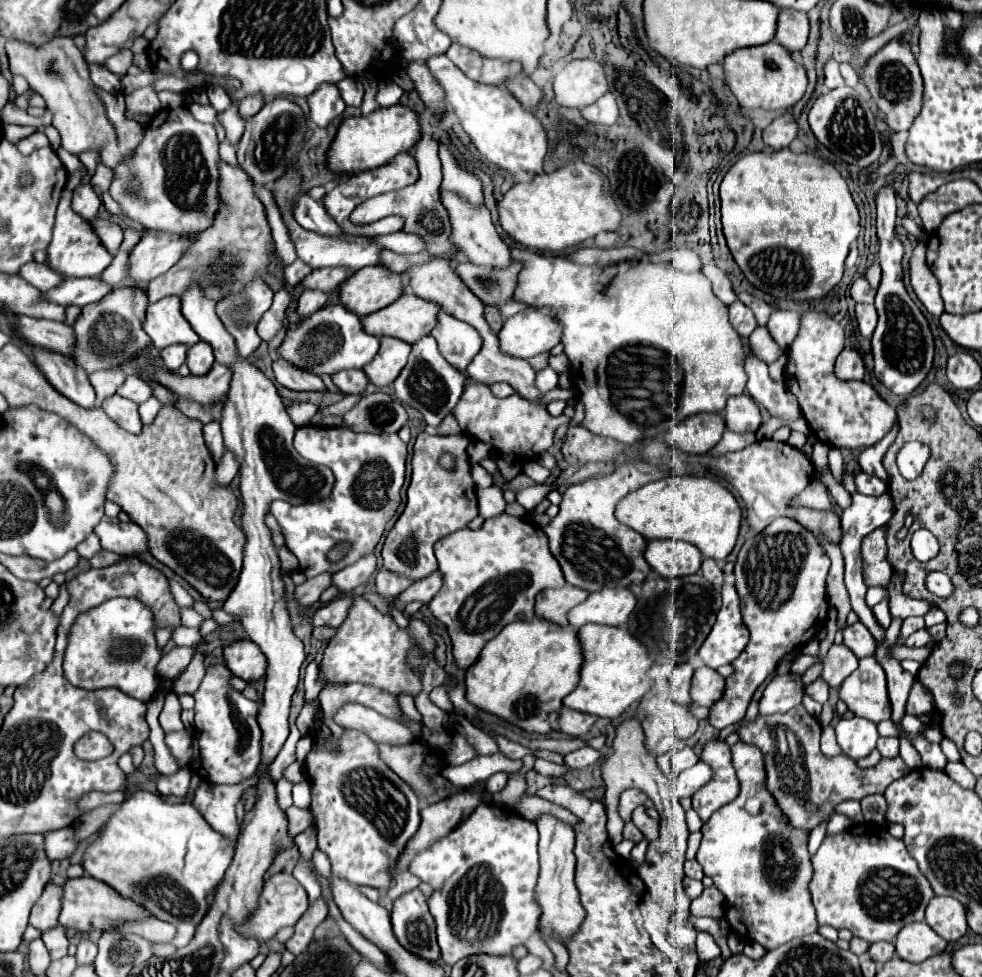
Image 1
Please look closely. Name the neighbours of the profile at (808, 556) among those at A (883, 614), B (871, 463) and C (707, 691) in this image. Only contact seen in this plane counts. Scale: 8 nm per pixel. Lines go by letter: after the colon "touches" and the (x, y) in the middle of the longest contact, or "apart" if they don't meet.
A: apart
B: apart
C: touches (722, 694)

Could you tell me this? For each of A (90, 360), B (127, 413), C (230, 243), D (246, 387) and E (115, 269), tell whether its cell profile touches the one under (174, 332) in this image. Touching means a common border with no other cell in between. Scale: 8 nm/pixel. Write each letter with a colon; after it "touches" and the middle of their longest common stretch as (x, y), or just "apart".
A: touches (143, 325)
B: apart
C: touches (164, 297)
D: touches (187, 321)
E: apart

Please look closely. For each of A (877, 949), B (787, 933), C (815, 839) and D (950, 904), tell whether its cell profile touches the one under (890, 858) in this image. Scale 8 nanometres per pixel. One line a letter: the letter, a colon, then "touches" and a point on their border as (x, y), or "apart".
A: touches (882, 940)
B: touches (809, 893)
C: touches (818, 846)
D: touches (926, 906)

